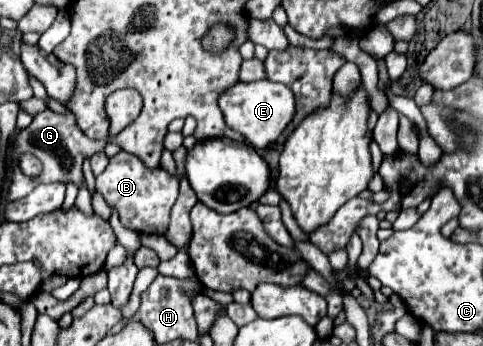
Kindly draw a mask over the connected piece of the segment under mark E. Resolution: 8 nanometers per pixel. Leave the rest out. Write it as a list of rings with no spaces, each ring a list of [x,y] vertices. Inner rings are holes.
[[[257,80],[257,82],[235,82],[219,96],[219,108],[225,116],[229,128],[243,134],[245,142],[257,150],[265,150],[271,142],[279,138],[285,126],[291,122],[295,114],[295,98],[287,86],[271,82],[271,80]]]

